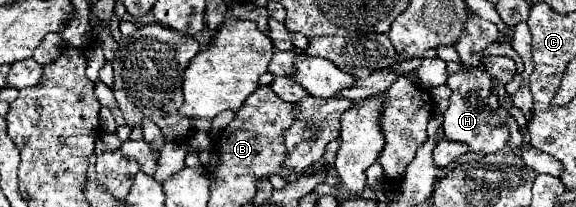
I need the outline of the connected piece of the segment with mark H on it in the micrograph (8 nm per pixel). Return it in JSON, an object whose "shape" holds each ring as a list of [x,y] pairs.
{"shape":[[[463,66],[459,72],[447,78],[447,86],[453,90],[449,108],[445,112],[445,122],[443,122],[443,132],[447,140],[463,142],[469,146],[469,152],[499,152],[507,146],[509,140],[509,130],[507,126],[489,126],[489,120],[493,118],[493,110],[487,106],[487,98],[493,90],[493,76],[489,76],[483,68],[467,68]]]}

